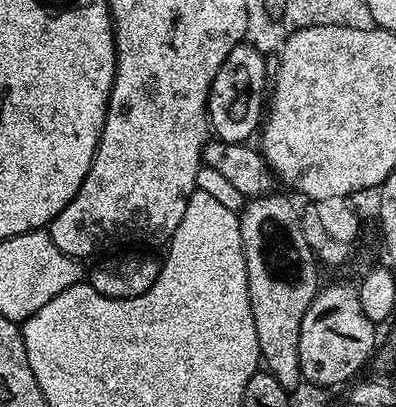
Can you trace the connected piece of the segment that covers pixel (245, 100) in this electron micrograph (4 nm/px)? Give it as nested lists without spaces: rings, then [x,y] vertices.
[[[244,41],[225,57],[225,65],[217,69],[217,77],[213,77],[209,97],[207,98],[207,120],[210,123],[210,134],[226,143],[247,143],[250,135],[260,130],[261,120],[265,115],[265,96],[269,91],[269,67],[265,55]]]

